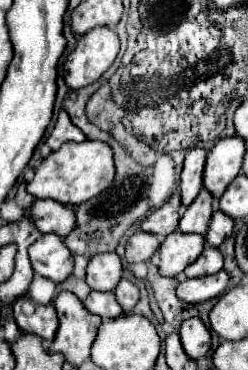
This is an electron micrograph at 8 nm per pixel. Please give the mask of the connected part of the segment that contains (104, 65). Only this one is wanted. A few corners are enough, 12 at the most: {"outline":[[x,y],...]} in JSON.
{"outline":[[84,34],[64,62],[68,88],[96,82],[112,66],[118,34]]}

